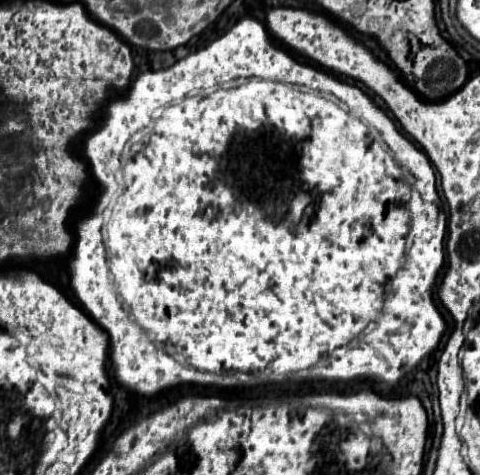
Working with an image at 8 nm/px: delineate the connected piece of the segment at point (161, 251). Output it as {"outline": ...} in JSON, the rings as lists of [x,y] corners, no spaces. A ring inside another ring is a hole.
{"outline":[[[242,16],[224,36],[188,54],[172,66],[138,74],[132,88],[128,86],[126,92],[116,94],[104,108],[104,120],[100,114],[96,128],[84,136],[84,158],[88,162],[88,174],[92,176],[92,182],[96,182],[98,191],[92,203],[88,204],[90,216],[86,216],[88,206],[84,206],[82,216],[78,216],[74,222],[76,241],[72,244],[73,249],[70,248],[72,258],[68,256],[70,286],[76,298],[90,314],[90,318],[112,338],[110,362],[114,366],[116,380],[124,388],[142,396],[156,396],[180,384],[192,383],[233,387],[302,380],[364,382],[374,378],[388,386],[398,386],[406,374],[414,372],[418,364],[438,348],[440,338],[448,328],[442,312],[434,302],[434,284],[446,262],[446,214],[442,210],[442,202],[436,190],[436,174],[428,156],[414,142],[408,144],[408,140],[410,138],[396,126],[394,118],[384,108],[380,108],[370,94],[366,94],[350,80],[342,80],[332,72],[300,62],[288,48],[276,44],[262,20],[252,16]],[[254,48],[264,48],[264,54],[254,52]],[[356,114],[360,114],[368,126]],[[410,220],[412,232],[408,232]]]}

